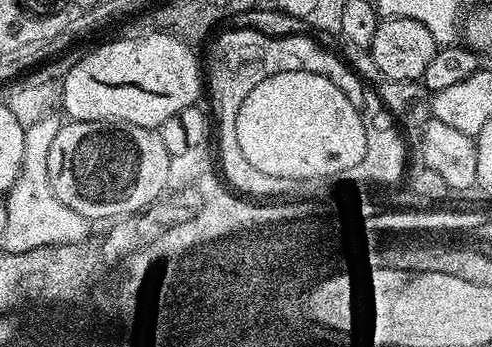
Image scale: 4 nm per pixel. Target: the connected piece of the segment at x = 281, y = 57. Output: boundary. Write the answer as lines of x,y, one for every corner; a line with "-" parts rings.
234,28
231,32
219,31
213,37
214,49
204,56
204,84
210,88
210,104
214,107
214,116
218,124
218,156
222,159
221,175
225,183
235,193
246,198
286,198
291,195
288,178
276,178
272,174
263,174
244,158
240,150
240,141
236,138
236,114
248,94
264,78
278,74
278,68
294,68
296,71
306,64
306,52
302,52
302,40
285,40
282,34
269,36
266,32
257,32
254,28

